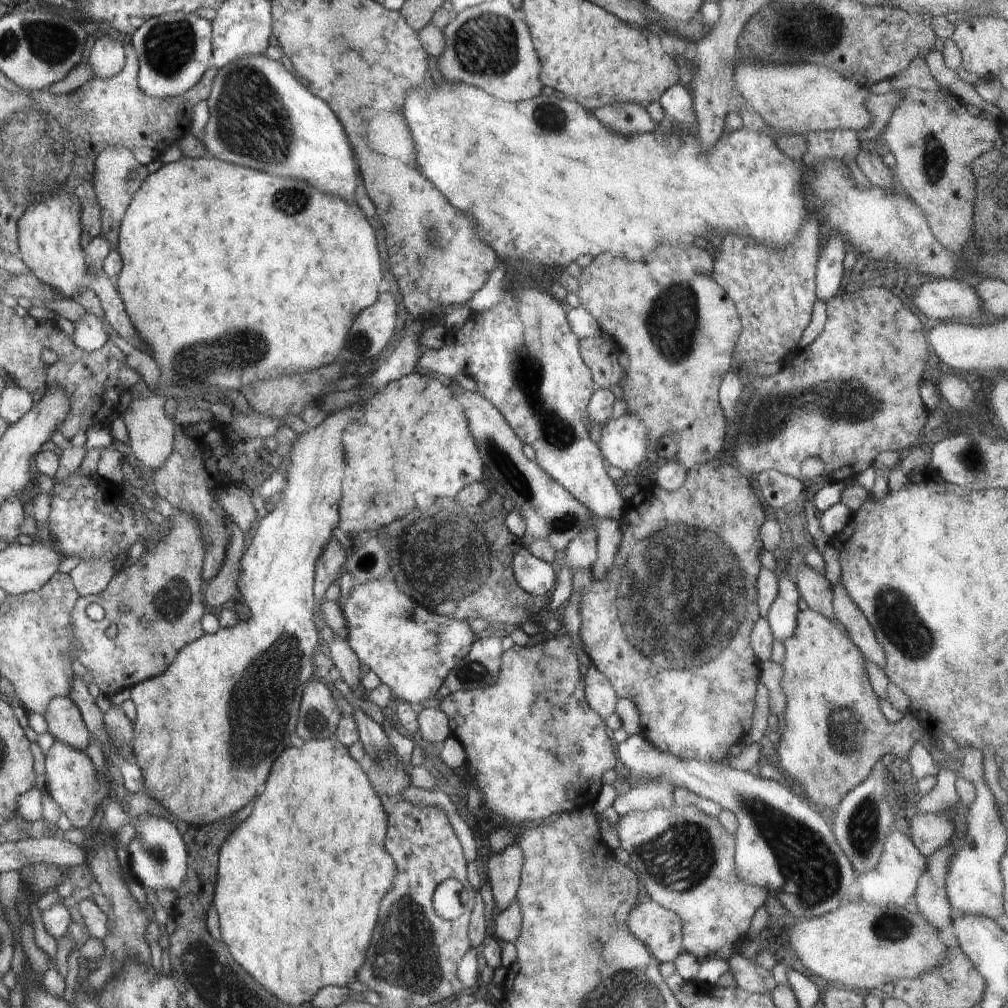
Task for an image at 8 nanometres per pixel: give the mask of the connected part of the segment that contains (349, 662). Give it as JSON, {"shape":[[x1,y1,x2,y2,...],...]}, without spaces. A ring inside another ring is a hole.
{"shape":[[335,636,325,649,333,660,333,664,340,670,341,679,357,694,363,692,362,678,364,674,360,669,361,662,358,656,348,648,346,640]]}

